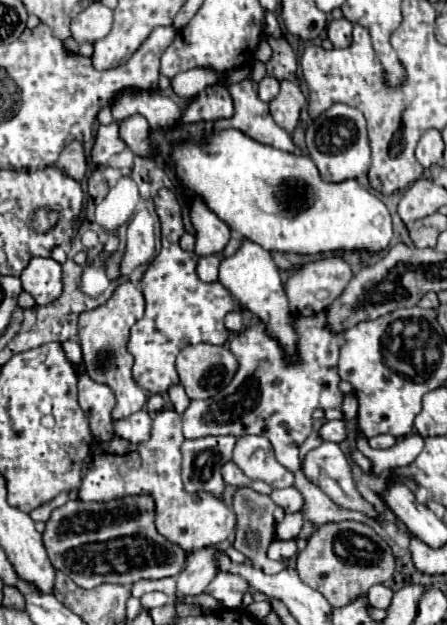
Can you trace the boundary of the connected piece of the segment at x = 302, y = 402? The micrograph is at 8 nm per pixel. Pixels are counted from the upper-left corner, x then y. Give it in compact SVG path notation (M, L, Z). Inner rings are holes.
M325 313L313 317L297 317L299 361L289 363L275 339L265 333L265 325L257 323L243 329L229 341L231 353L239 361L233 381L213 399L191 401L183 413L185 439L207 435L265 435L279 459L289 471L299 471L299 447L311 433L311 413L315 409L339 409L343 393L339 391L337 359L344 343L344 333L331 333L325 327Z

